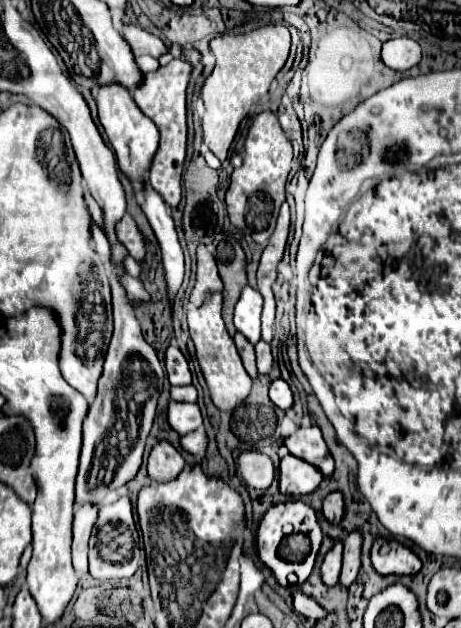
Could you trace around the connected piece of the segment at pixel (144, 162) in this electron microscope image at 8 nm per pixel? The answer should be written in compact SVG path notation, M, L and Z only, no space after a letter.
M104 84L104 88L98 88L98 118L104 126L104 132L108 136L110 146L114 148L114 154L118 158L118 168L134 182L142 182L148 176L148 168L152 162L152 156L158 148L158 130L148 120L136 102L132 100L132 94L126 88L120 88L120 84Z

